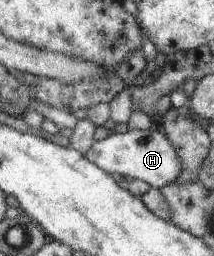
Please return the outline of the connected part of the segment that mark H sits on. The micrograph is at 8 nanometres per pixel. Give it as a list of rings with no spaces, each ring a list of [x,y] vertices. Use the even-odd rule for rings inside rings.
[[[157,126],[146,130],[128,130],[125,133],[108,134],[100,140],[94,140],[83,156],[109,175],[117,174],[126,179],[141,180],[149,187],[157,189],[172,184],[175,177],[179,175],[179,167],[181,167],[177,152],[168,142],[164,132]]]

